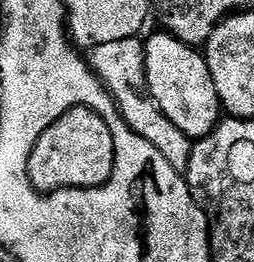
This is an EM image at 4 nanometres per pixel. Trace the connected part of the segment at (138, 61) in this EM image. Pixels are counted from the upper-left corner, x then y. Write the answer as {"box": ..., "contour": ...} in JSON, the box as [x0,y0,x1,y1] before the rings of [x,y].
{"box":[90,38,193,173],"contour":[[[122,38],[118,42],[105,42],[102,46],[91,49],[90,63],[96,77],[111,92],[112,99],[116,101],[120,115],[126,123],[139,136],[146,138],[146,142],[150,142],[150,146],[154,146],[154,150],[158,150],[158,154],[162,154],[162,158],[166,158],[166,162],[170,162],[176,172],[187,173],[193,141],[189,140],[186,134],[182,134],[182,130],[178,130],[178,126],[174,126],[174,122],[170,122],[166,114],[162,114],[162,110],[152,101],[151,96],[145,94],[148,91],[148,79],[144,40]]]}

